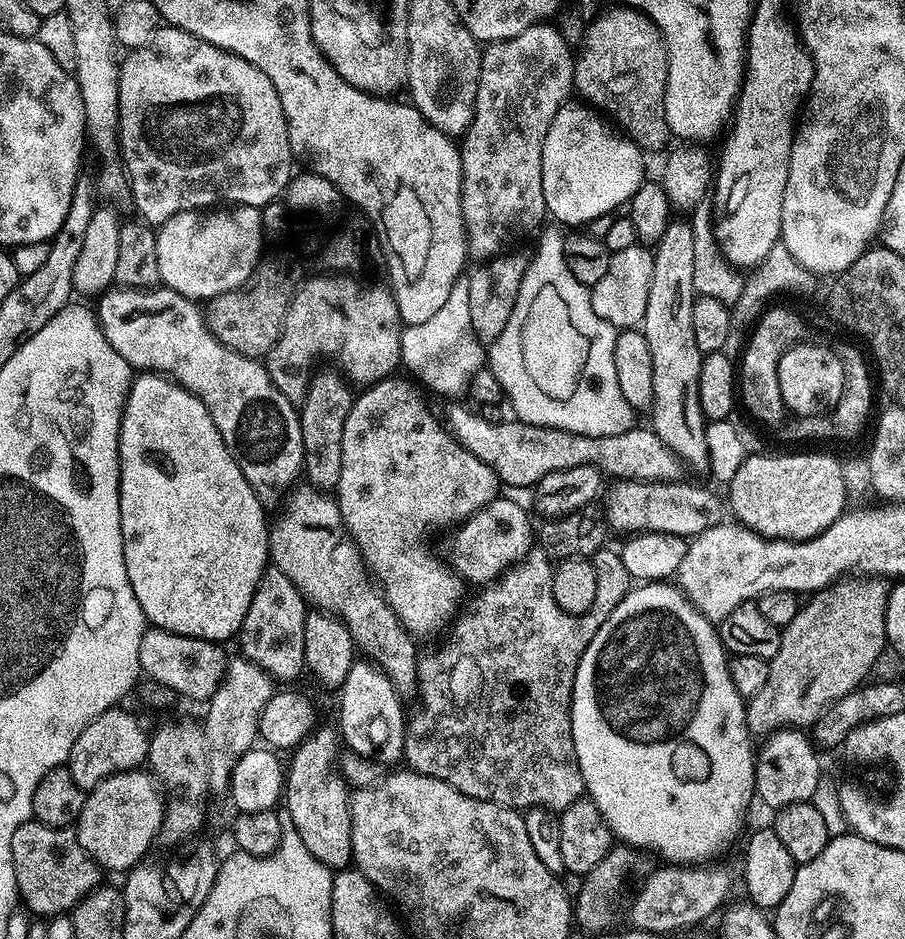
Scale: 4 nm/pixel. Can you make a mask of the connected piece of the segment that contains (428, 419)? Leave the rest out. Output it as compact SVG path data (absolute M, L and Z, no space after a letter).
M397 378L387 380L378 380L375 384L369 384L363 389L364 392L355 397L350 406L350 414L346 414L346 422L342 430L342 474L338 478L334 489L334 499L336 505L340 508L340 513L344 519L344 525L347 526L348 532L352 535L352 541L355 542L356 548L360 551L360 556L364 560L364 565L372 573L379 589L383 592L384 597L388 599L388 605L394 610L396 617L403 622L405 628L412 634L418 632L432 632L439 628L444 619L449 619L448 611L452 608L452 603L460 596L461 581L453 574L451 569L445 570L430 556L426 549L420 545L420 535L427 530L428 524L452 524L459 525L461 522L473 516L480 508L485 508L491 500L497 499L498 481L496 475L470 450L466 450L457 440L452 438L452 433L447 427L442 426L439 419L436 420L408 393L408 388L402 381Z

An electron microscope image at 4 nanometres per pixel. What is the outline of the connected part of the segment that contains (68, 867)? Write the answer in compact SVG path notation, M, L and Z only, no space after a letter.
M34 818L29 820L28 823L18 826L18 830L14 830L14 838L10 838L10 854L12 855L12 861L14 862L14 878L16 879L16 891L19 897L25 900L25 907L27 911L36 918L51 918L54 916L63 916L71 913L76 904L82 898L86 898L86 894L90 894L101 883L100 875L102 875L102 869L99 864L96 863L96 859L87 852L84 847L78 842L76 837L75 827L69 826L67 828L55 828L54 826L46 826L45 824L38 823Z

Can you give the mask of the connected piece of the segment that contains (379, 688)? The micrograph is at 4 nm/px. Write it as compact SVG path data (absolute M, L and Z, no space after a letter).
M357 659L350 666L343 684L338 689L340 695L340 724L338 731L347 751L362 754L385 766L399 761L404 754L404 725L406 711L400 705L397 685L380 667L367 659Z

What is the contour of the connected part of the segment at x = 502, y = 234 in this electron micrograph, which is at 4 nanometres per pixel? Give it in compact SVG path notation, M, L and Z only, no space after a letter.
M555 23L536 24L514 38L489 43L481 51L474 118L458 144L464 175L464 228L468 232L468 254L473 261L485 262L499 256L516 246L523 236L535 233L541 227L539 224L546 220L548 207L542 186L544 139L550 122L554 122L554 114L558 114L573 92L574 52Z

